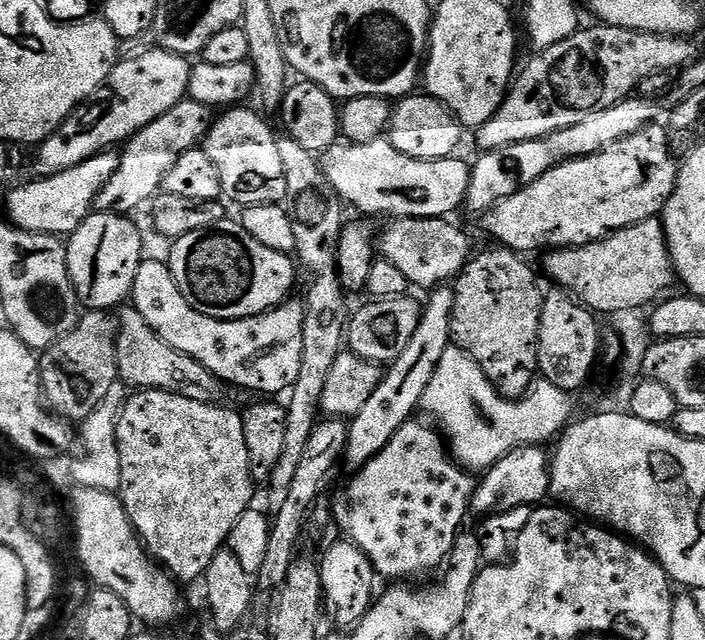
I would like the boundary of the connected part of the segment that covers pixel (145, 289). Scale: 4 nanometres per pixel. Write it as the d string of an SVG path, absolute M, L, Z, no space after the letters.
M145 259L134 278L131 303L150 322L150 326L162 338L170 342L174 350L190 354L206 370L210 370L225 385L237 384L248 392L256 394L287 393L295 384L302 370L302 336L306 308L296 298L289 299L272 309L241 320L219 320L194 310L190 302L178 290L172 272L163 259Z

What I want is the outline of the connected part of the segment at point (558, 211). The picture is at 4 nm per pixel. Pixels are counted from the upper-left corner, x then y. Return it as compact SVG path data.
M653 122L638 134L630 134L630 138L622 138L600 152L595 152L593 156L581 156L579 160L557 164L546 174L542 174L542 178L530 182L530 186L519 188L514 194L510 194L510 198L502 198L495 208L483 213L485 230L496 239L493 241L497 245L511 248L514 252L543 253L545 250L593 244L618 230L659 217L666 202L674 194L678 171L678 160L672 157L672 152L668 149L670 132L665 125L664 128L660 122Z

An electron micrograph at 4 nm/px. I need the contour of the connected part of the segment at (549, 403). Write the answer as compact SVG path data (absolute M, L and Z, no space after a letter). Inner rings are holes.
M449 346L438 362L438 370L434 370L434 378L430 378L430 386L426 386L422 408L433 416L457 464L468 470L487 470L515 448L555 441L573 419L572 400L569 393L546 379L541 379L524 399L508 400L488 381L482 366L470 354Z

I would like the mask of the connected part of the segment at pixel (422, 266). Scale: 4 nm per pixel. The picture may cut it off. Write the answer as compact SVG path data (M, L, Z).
M396 218L378 240L378 248L383 259L394 262L402 274L406 274L409 285L427 290L435 290L455 281L460 272L468 265L474 247L468 236L451 219L434 218Z

